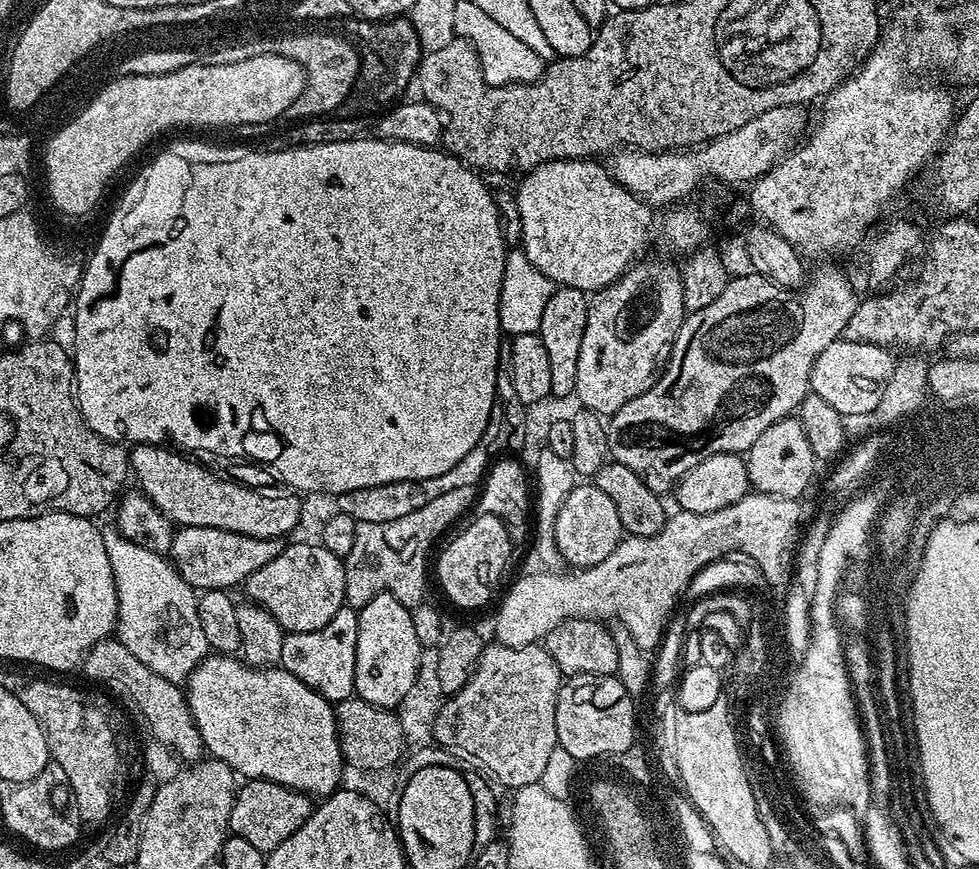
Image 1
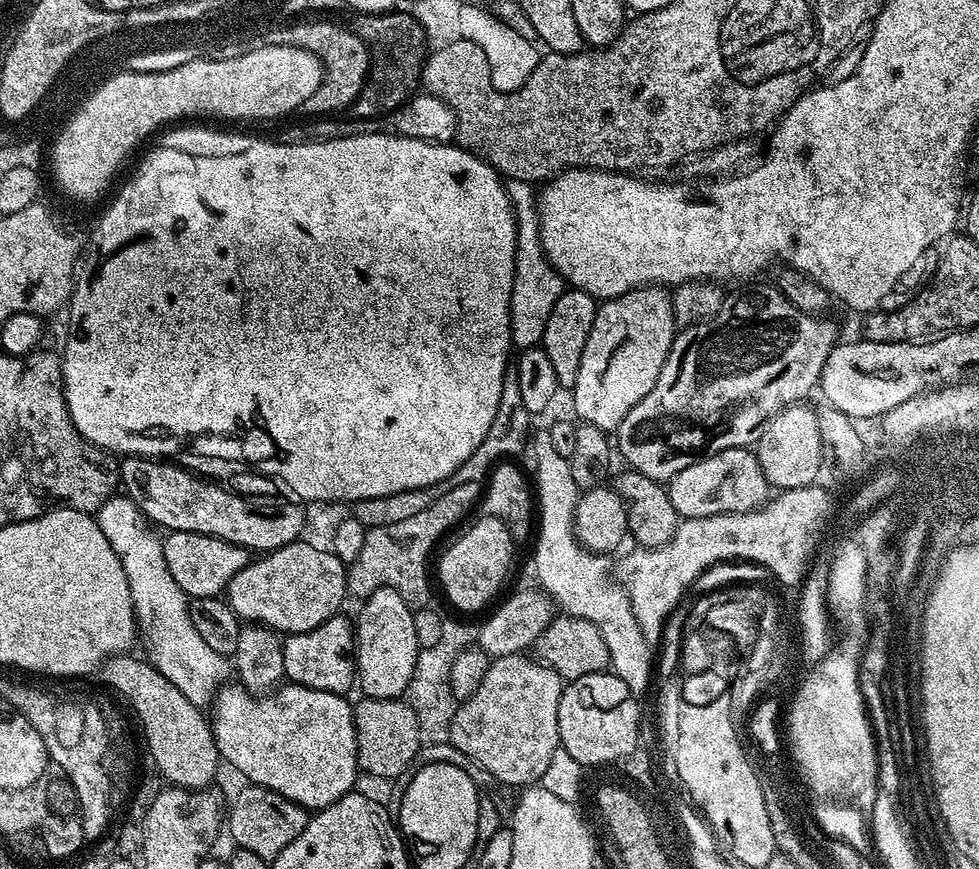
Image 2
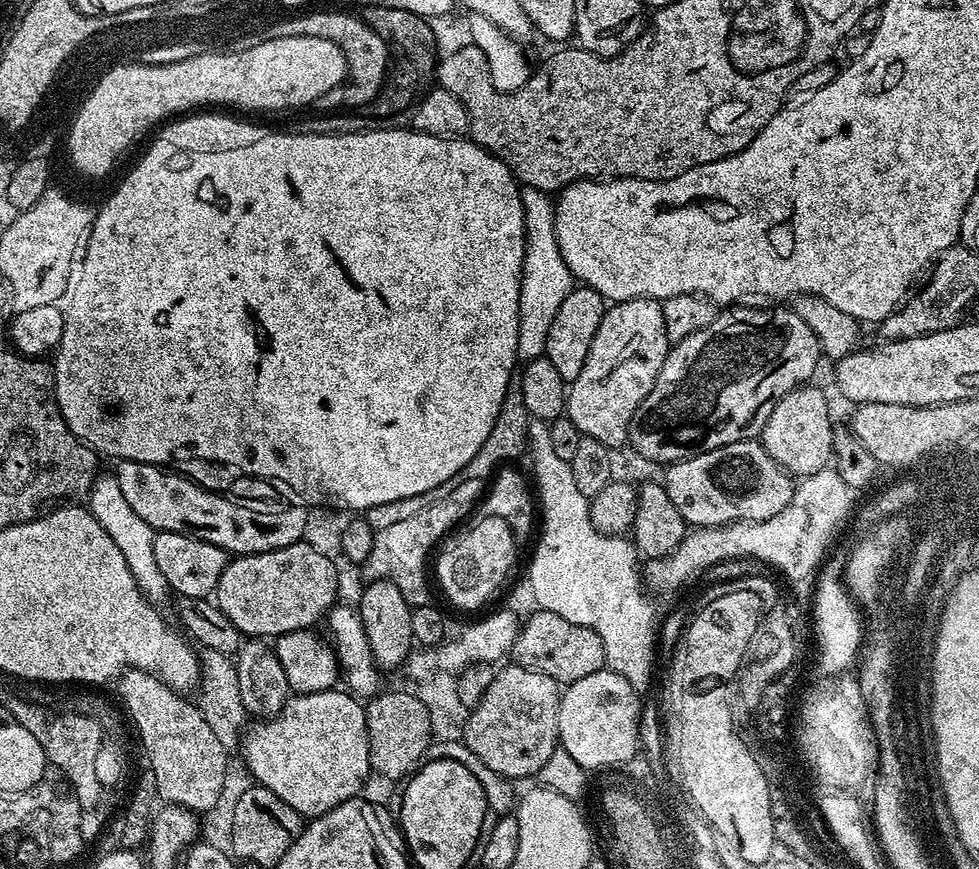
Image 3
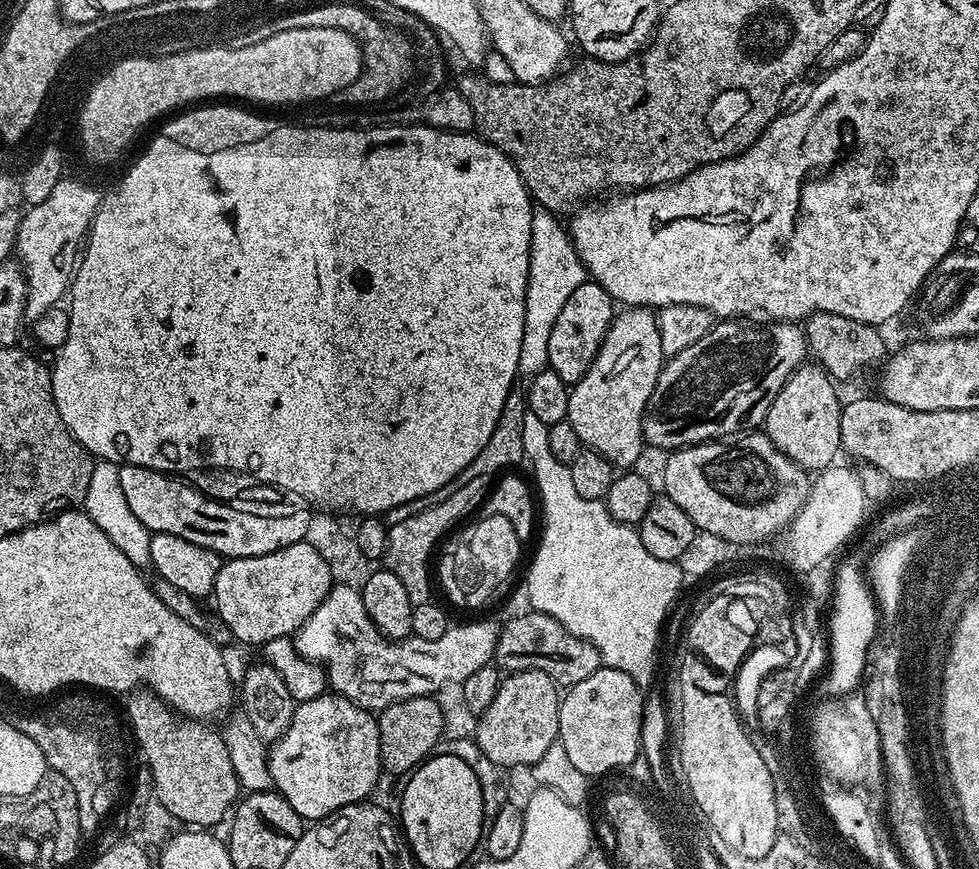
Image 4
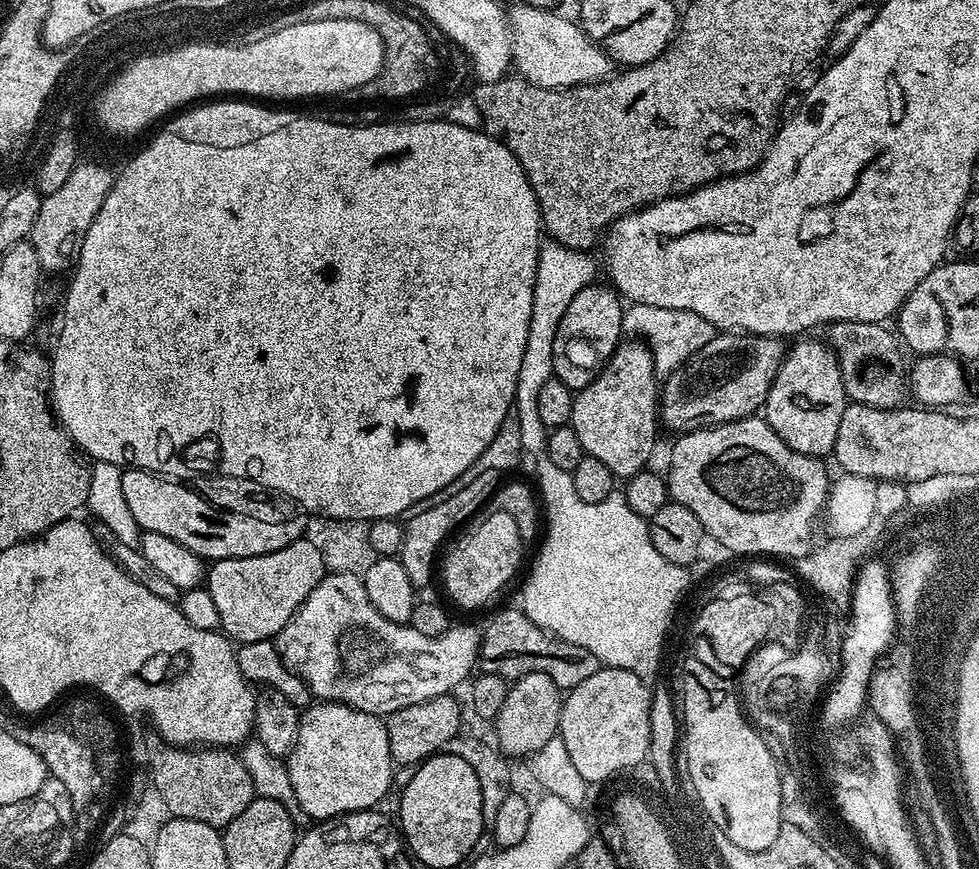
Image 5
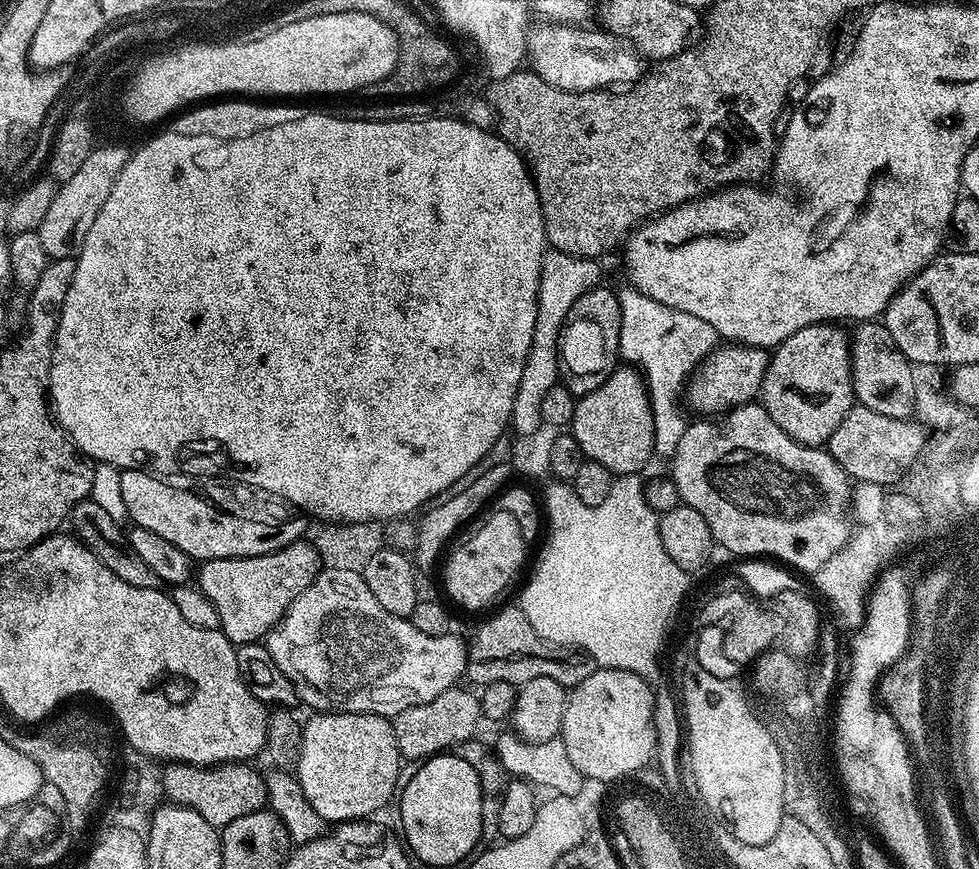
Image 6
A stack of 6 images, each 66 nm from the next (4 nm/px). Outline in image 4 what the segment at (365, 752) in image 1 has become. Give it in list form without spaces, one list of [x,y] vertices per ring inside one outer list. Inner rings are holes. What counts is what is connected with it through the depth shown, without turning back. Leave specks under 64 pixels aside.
[[[432,696],[399,700],[379,713],[376,721],[380,735],[380,762],[385,773],[403,777],[432,755],[435,744],[444,736],[443,712]]]

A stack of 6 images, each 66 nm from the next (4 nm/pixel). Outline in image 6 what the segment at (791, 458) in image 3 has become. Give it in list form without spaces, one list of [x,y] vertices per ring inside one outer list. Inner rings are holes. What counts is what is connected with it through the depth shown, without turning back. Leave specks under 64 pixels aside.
[[[835,323],[811,324],[798,334],[790,334],[771,353],[768,361],[768,369],[764,375],[764,386],[762,389],[762,403],[764,408],[798,442],[802,442],[811,448],[819,448],[827,445],[830,434],[838,430],[842,418],[854,407],[852,394],[852,345],[849,333],[843,332],[843,327]]]

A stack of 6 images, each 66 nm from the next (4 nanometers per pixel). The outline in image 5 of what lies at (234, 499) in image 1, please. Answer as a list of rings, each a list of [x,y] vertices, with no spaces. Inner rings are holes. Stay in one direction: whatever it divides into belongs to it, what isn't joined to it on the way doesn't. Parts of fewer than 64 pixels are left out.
[[[125,467],[122,471],[122,495],[130,505],[130,514],[144,532],[166,534],[174,542],[182,542],[194,554],[205,561],[233,560],[258,554],[270,554],[290,546],[290,542],[299,539],[303,533],[304,522],[297,520],[290,524],[261,524],[252,519],[232,516],[223,507],[215,508],[208,500],[203,500],[192,488],[176,484],[175,479],[163,474],[149,472],[147,468]]]

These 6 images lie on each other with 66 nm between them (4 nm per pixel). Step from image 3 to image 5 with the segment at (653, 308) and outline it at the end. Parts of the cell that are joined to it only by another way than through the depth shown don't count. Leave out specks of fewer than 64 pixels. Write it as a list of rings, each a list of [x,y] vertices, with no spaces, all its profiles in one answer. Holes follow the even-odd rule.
[[[639,338],[625,339],[594,382],[573,395],[570,426],[587,455],[606,462],[613,476],[627,478],[642,471],[651,458],[656,424],[658,428],[658,373],[652,352]]]

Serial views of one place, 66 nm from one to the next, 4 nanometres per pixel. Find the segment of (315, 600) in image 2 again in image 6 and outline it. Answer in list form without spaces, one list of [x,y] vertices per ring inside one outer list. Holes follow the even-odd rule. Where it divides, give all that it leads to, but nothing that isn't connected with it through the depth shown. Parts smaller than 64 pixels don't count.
[[[297,538],[282,550],[262,554],[261,556],[240,556],[236,560],[205,560],[199,565],[200,592],[212,603],[216,611],[218,627],[226,634],[226,638],[234,645],[254,644],[263,641],[274,625],[283,618],[288,607],[314,582],[314,578],[322,570],[320,555],[307,539]]]

